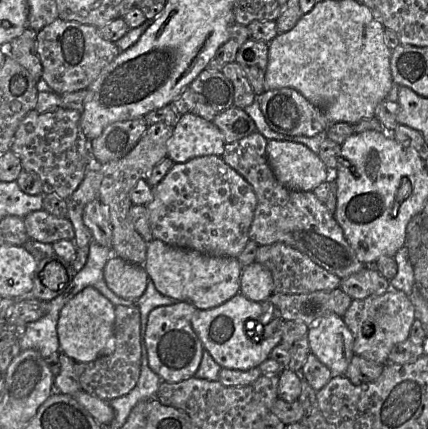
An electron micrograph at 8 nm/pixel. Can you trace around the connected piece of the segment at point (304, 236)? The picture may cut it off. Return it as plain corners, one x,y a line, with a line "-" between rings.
254,132
240,140
226,143
221,158
237,171
254,189
257,205
249,230
251,240
265,246
284,243
307,255
326,271
345,279
364,265
346,240
334,214
329,212
312,191
297,191
282,185
268,162
266,147
269,140

